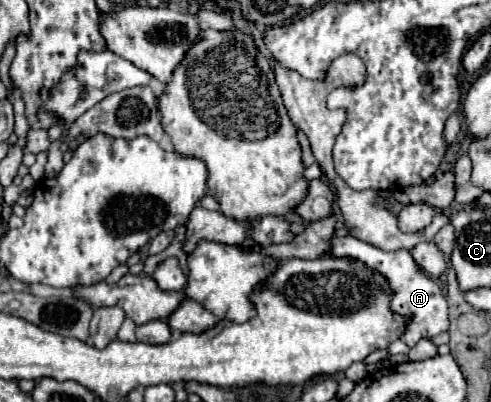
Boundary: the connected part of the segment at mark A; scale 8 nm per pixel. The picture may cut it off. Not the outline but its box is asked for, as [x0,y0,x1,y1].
[330,236,448,348]

